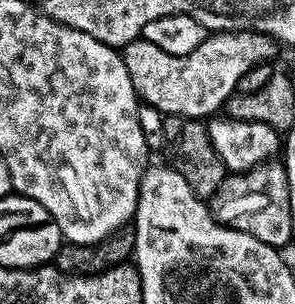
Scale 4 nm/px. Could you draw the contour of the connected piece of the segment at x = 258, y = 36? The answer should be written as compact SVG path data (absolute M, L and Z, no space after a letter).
M220 31L208 34L197 49L188 55L174 55L157 49L149 41L137 38L121 54L125 69L129 69L129 81L144 104L156 107L163 115L184 115L190 119L203 119L216 114L227 98L236 94L235 86L249 69L259 63L274 60L276 40L260 31Z

